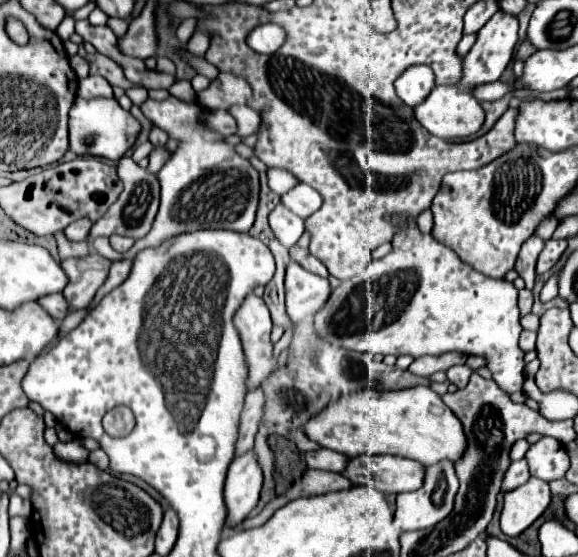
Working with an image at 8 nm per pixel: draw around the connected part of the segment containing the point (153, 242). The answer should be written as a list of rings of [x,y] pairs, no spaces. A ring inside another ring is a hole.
[[[219,73],[219,77],[201,93],[197,101],[183,103],[175,97],[165,101],[147,99],[141,109],[173,139],[181,141],[173,157],[157,173],[161,183],[161,207],[153,221],[153,229],[145,235],[145,249],[159,247],[167,239],[191,233],[207,227],[233,227],[235,231],[249,231],[255,221],[259,201],[259,175],[247,159],[239,157],[231,145],[223,143],[223,137],[199,125],[197,117],[201,109],[229,109],[231,105],[247,105],[249,85],[231,73]],[[169,225],[169,229],[167,229]]]

